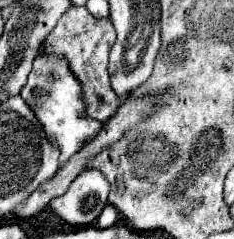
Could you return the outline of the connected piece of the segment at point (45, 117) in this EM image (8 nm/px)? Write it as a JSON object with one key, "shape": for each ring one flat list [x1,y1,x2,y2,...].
{"shape":[[37,55,27,85,21,91,21,99,25,99,25,103,33,109,47,139,51,139,51,143,59,147,59,167,63,167,67,159,77,153,85,143,97,137,103,127,97,123,97,119,85,115,83,89,79,87,79,81,75,81,75,77,71,75,71,69,67,67,67,59,63,59,63,55]]}

